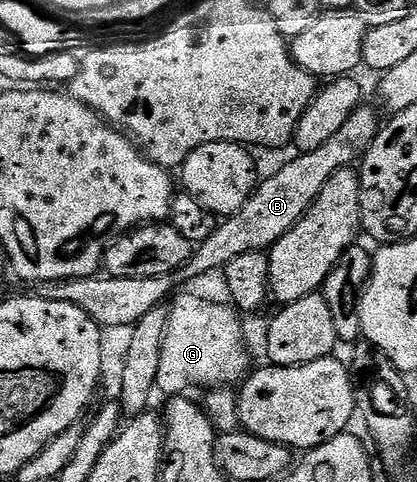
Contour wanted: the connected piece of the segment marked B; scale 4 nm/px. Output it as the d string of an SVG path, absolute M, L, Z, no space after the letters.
M362 104L353 112L350 120L346 120L346 124L342 124L342 128L338 128L338 132L334 132L334 136L330 136L326 144L322 144L322 148L314 148L314 152L309 154L300 154L297 162L288 162L277 174L270 175L265 182L263 179L250 200L246 200L246 204L242 204L242 208L234 212L234 216L223 219L213 229L212 235L199 243L187 263L171 274L154 278L93 276L69 282L54 282L45 287L45 297L54 302L68 302L82 308L101 328L126 325L134 327L150 310L163 305L168 296L170 298L185 287L182 285L210 272L223 271L238 256L271 251L275 242L282 240L282 236L286 236L290 228L303 220L304 213L314 204L318 192L326 188L326 180L330 180L334 172L349 169L363 159L364 153L370 149L372 141L379 134L381 125L382 118L368 104Z

